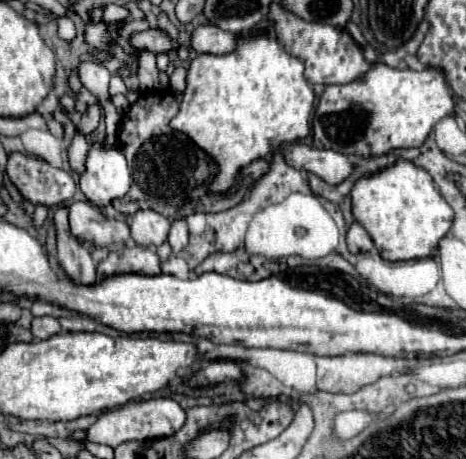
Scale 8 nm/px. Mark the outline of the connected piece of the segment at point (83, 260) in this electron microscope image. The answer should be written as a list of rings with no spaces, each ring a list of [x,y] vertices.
[[[57,207],[55,229],[57,229],[57,259],[67,277],[71,277],[75,283],[97,283],[95,263],[89,251],[69,229],[67,207]]]

